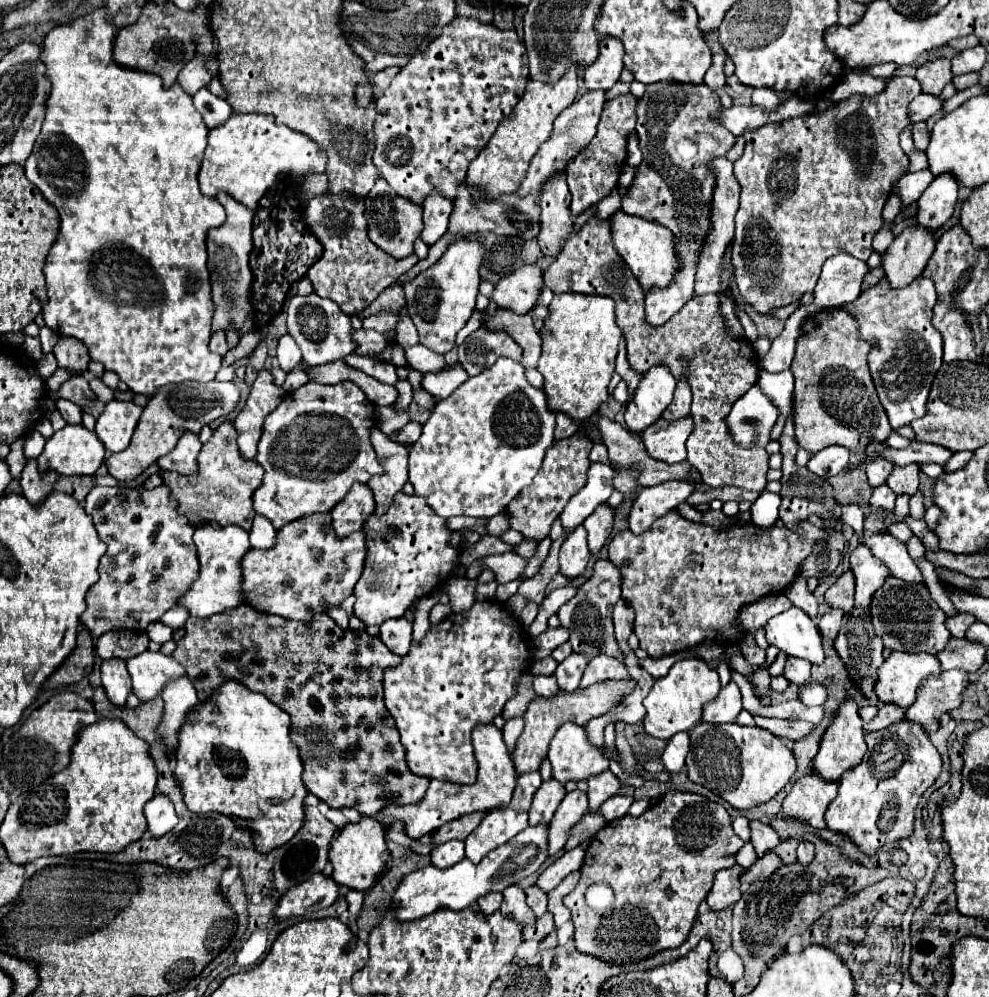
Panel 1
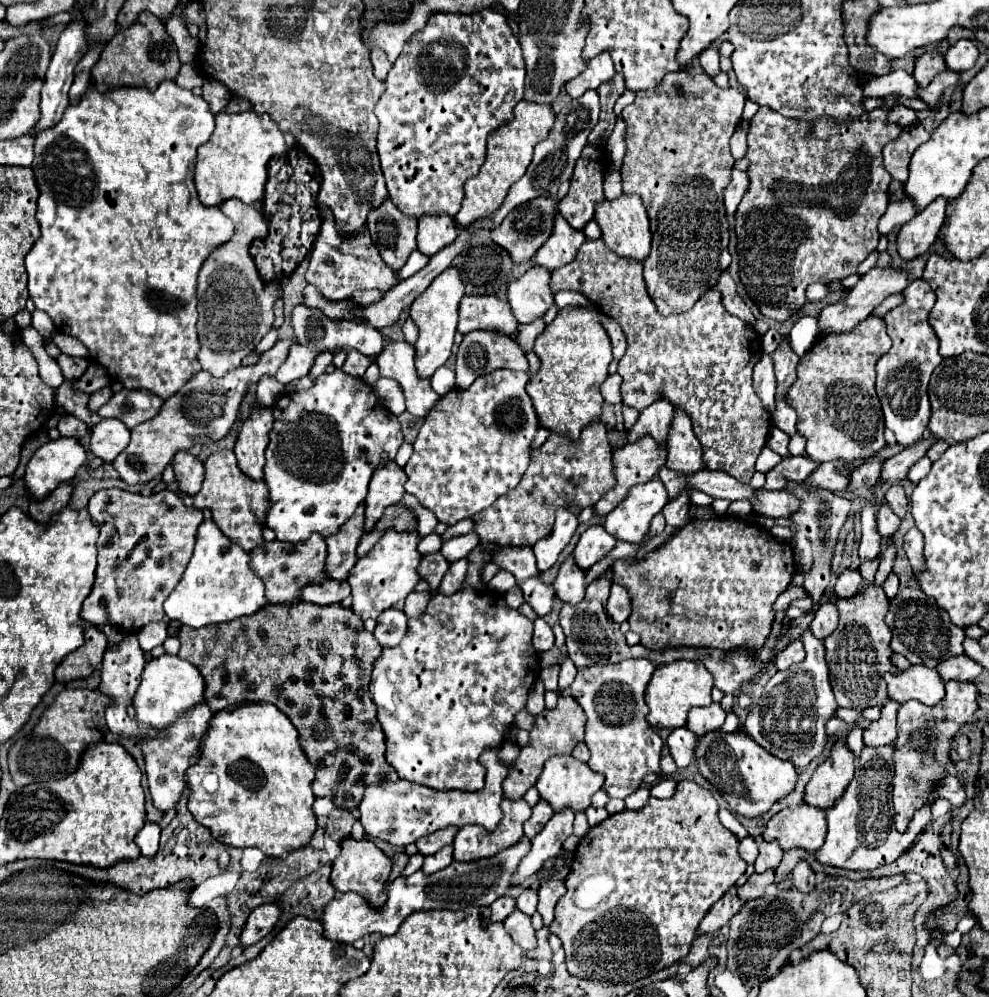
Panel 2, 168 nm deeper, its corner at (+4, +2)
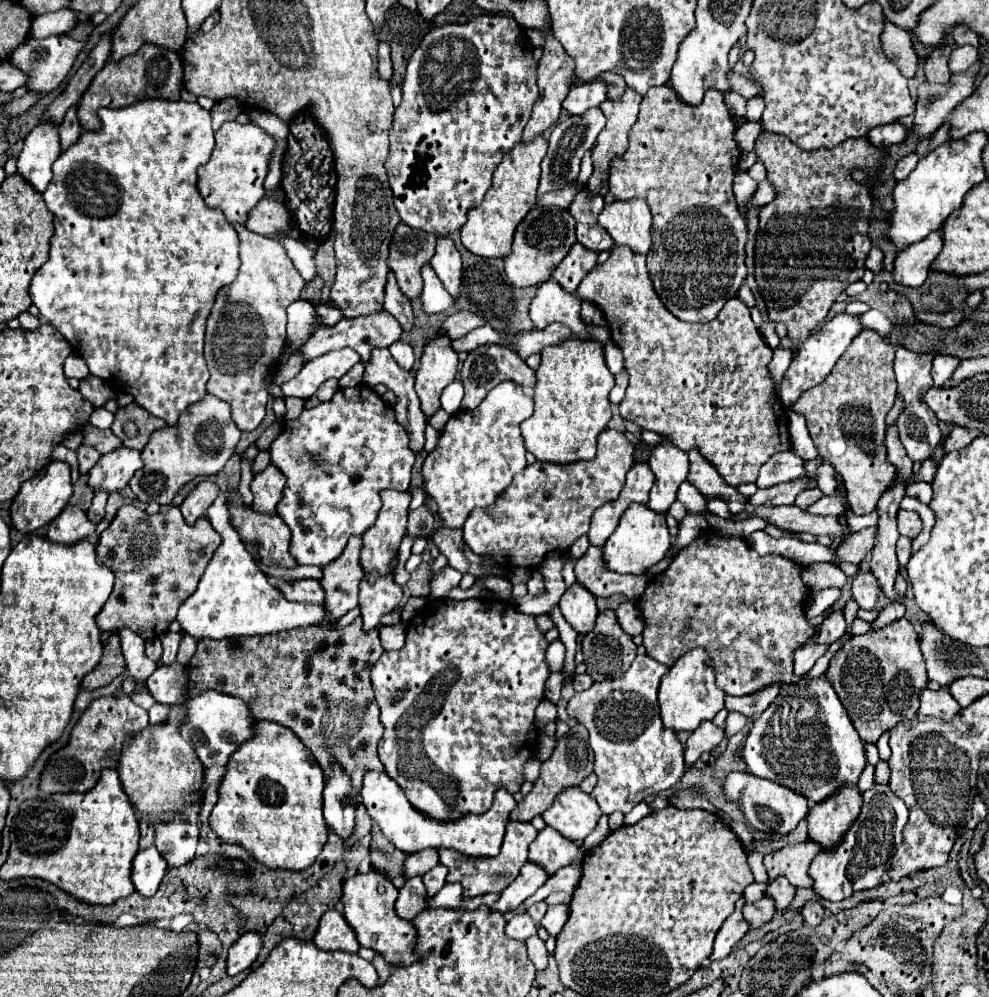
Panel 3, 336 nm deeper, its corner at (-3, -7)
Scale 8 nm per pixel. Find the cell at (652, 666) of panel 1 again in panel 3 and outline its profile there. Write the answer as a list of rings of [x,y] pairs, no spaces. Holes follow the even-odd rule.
[[[607,608],[603,610],[597,620],[595,620],[595,626],[591,632],[587,632],[581,640],[581,652],[583,652],[583,662],[587,666],[587,674],[593,676],[595,682],[603,682],[603,680],[613,680],[613,678],[619,678],[623,676],[623,672],[627,672],[627,668],[633,664],[635,660],[635,642],[633,642],[633,636],[629,636],[619,620],[617,620],[617,614],[615,610]]]

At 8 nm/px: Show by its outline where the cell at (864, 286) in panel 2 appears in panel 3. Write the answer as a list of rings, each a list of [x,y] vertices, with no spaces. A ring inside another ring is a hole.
[[[841,312],[835,318],[831,318],[821,330],[811,334],[809,340],[803,344],[803,348],[799,348],[799,356],[795,356],[795,360],[791,362],[791,368],[787,370],[787,376],[781,384],[779,398],[781,398],[783,406],[789,408],[805,390],[823,382],[827,378],[827,374],[833,370],[833,366],[837,364],[837,360],[841,358],[841,354],[851,346],[851,342],[855,340],[855,336],[861,330],[863,330],[863,324],[859,324],[859,316],[851,316],[847,312]]]

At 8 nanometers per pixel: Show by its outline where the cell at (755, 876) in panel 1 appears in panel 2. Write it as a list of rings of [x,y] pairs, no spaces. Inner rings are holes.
[[[766,871],[764,875],[750,875],[748,883],[738,887],[738,897],[742,901],[752,901],[752,899],[760,899],[764,897],[764,891],[768,885],[774,883],[774,871]]]

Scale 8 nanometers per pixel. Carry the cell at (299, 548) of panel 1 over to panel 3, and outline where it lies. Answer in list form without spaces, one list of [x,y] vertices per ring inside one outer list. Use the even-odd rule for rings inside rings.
[[[421,506],[417,510],[411,510],[409,512],[409,522],[407,522],[407,536],[411,536],[413,540],[419,538],[421,534],[427,538],[433,530],[433,522],[435,522],[435,516],[433,512],[427,508],[427,506]]]

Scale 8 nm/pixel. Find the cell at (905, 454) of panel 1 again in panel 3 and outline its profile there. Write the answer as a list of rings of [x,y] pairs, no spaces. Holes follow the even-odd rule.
[[[815,486],[815,488],[809,488],[809,490],[805,490],[805,492],[801,492],[799,496],[797,496],[797,500],[795,500],[795,504],[799,506],[799,508],[803,508],[805,510],[805,506],[809,506],[809,504],[813,504],[813,502],[817,502],[819,498],[823,498],[823,492]]]

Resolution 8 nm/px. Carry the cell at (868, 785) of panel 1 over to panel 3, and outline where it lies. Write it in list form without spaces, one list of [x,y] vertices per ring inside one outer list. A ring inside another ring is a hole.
[[[875,784],[871,790],[863,792],[861,814],[845,832],[841,844],[835,848],[821,850],[819,856],[811,862],[809,874],[815,880],[815,892],[825,900],[837,902],[857,890],[875,888],[883,884],[891,870],[895,848],[903,840],[901,832],[905,824],[907,806],[903,804],[903,800],[899,800],[899,796],[895,796],[895,792],[891,792],[889,784]]]

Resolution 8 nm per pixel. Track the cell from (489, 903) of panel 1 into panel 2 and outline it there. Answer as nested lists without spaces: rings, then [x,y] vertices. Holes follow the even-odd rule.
[[[500,897],[490,907],[492,907],[492,917],[490,919],[496,923],[496,921],[504,921],[516,909],[516,901],[512,897]]]

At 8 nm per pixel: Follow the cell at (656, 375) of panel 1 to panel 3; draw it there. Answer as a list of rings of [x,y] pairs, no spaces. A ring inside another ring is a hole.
[[[661,436],[661,442],[651,450],[649,468],[655,474],[655,484],[651,488],[651,498],[647,506],[655,512],[667,512],[667,508],[677,498],[677,488],[687,478],[687,452],[675,448],[675,444],[671,444],[667,436]]]

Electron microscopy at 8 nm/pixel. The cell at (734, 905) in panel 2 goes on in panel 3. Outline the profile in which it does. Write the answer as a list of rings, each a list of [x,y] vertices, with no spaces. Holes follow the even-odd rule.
[[[741,898],[737,904],[735,904],[735,910],[733,914],[723,922],[723,926],[719,928],[717,936],[715,936],[715,946],[713,946],[713,954],[711,954],[711,960],[719,960],[719,958],[725,958],[731,948],[745,936],[745,932],[749,930],[747,928],[747,922],[743,920],[741,916],[741,908],[743,908],[745,900]]]

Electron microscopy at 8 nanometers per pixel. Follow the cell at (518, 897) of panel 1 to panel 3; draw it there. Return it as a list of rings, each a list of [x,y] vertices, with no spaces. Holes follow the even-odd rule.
[[[531,936],[531,940],[527,940],[525,944],[527,944],[527,952],[529,952],[529,958],[533,960],[535,968],[537,970],[547,968],[547,956],[549,956],[549,952],[545,950],[545,942],[539,936]]]

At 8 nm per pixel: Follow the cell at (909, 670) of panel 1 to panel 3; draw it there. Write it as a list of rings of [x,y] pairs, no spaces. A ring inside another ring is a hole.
[[[925,688],[919,694],[919,702],[921,702],[919,714],[925,714],[925,716],[937,716],[937,718],[949,720],[959,712],[959,704],[953,700],[949,690],[945,688],[939,688],[939,690]]]

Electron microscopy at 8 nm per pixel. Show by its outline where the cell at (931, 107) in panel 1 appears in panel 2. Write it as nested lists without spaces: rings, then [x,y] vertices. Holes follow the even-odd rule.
[[[894,107],[888,113],[888,123],[896,123],[900,127],[910,127],[916,123],[916,111],[912,111],[908,107]]]

